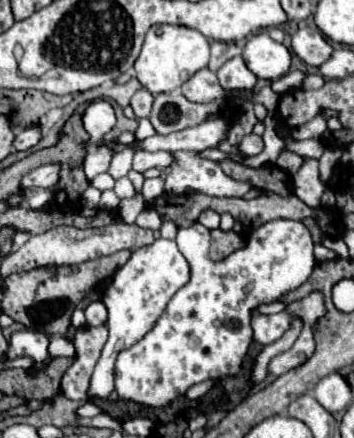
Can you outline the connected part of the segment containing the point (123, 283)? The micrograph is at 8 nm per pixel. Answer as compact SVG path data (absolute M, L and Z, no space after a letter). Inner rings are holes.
M160 238L150 246L144 246L140 250L134 250L130 260L112 276L112 282L106 286L104 292L104 306L108 310L106 328L110 332L108 342L102 350L102 356L94 368L94 374L90 378L88 386L88 402L100 398L106 400L114 390L114 360L116 354L124 348L130 348L138 340L144 338L164 312L170 298L190 280L190 266L186 258L178 252L178 246L174 240Z

